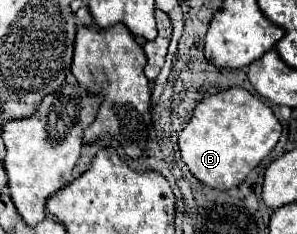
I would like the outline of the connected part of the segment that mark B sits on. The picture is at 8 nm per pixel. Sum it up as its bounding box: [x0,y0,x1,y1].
[179,87,281,191]

